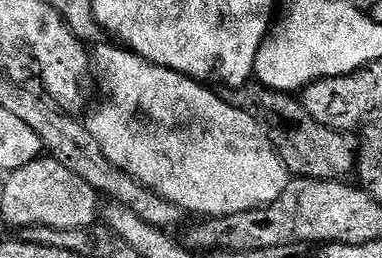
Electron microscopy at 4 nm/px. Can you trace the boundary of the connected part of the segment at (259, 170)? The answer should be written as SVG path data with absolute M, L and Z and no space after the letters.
M103 41L97 44L92 51L92 71L96 79L98 75L98 91L102 94L102 104L91 113L90 119L88 118L88 126L92 137L96 137L96 145L100 145L104 157L108 157L108 161L112 161L112 165L116 165L116 169L124 169L124 173L128 173L136 181L140 181L145 187L167 199L169 203L176 204L183 213L190 214L191 211L192 214L198 215L194 217L235 215L236 213L251 211L257 207L267 207L272 201L276 201L276 197L280 197L280 193L284 193L288 182L286 166L282 164L280 157L274 151L274 147L267 141L265 133L262 132L262 128L258 126L258 122L254 118L248 113L236 109L223 96L221 99L216 92L209 91L206 88L209 86L205 82L189 79L187 75L181 75L172 69L157 67L154 63L142 59L134 51L128 51L121 45L109 47L108 43Z

